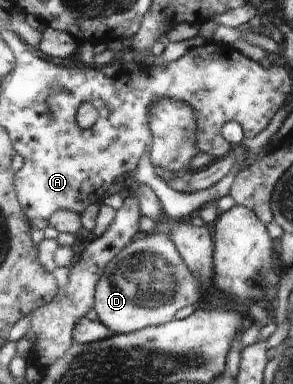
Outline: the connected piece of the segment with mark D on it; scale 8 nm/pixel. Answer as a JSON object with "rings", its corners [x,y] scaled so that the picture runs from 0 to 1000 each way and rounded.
{"rings":[[[529,602],[430,635],[355,698],[334,729],[317,802],[375,865],[457,867],[532,852],[597,828],[601,813],[676,786],[696,745],[628,688],[580,620]]]}

